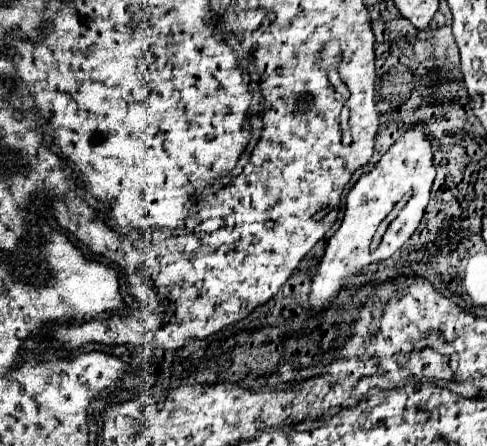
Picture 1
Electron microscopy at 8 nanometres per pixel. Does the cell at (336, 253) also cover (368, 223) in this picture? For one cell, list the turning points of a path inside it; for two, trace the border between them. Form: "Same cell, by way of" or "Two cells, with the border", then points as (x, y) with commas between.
Same cell, by way of (354, 242)

